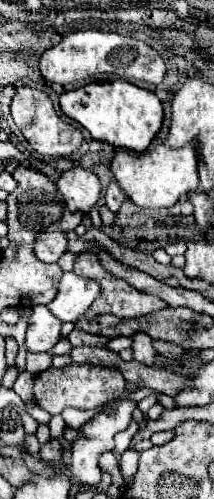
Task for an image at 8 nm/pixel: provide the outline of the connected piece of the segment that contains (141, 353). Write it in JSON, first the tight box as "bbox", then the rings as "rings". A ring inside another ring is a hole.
{"bbox":[132,333,156,367],"rings":[[[136,333],[136,335],[132,335],[132,339],[134,339],[134,345],[132,345],[134,359],[142,365],[148,365],[148,367],[154,365],[156,363],[156,351],[152,347],[152,339],[146,333]]]}

